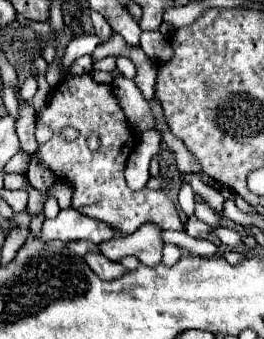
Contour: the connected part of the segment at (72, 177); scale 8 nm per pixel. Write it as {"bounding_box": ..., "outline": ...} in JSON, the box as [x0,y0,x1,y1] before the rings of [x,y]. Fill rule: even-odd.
{"bounding_box":[36,73,182,235],"outline":[[[88,73],[64,79],[54,91],[50,103],[36,115],[36,123],[42,123],[54,131],[50,141],[38,145],[36,155],[54,173],[54,177],[64,179],[72,185],[72,207],[76,211],[98,221],[108,221],[108,225],[114,225],[114,229],[120,229],[124,235],[132,233],[146,221],[154,221],[156,225],[162,225],[162,229],[182,229],[178,211],[164,191],[152,191],[146,187],[140,191],[130,191],[126,187],[124,167],[130,151],[134,149],[134,137],[110,85],[96,83]],[[64,125],[76,127],[80,133],[78,139],[68,145],[64,145],[64,141],[58,137],[58,129],[62,129]],[[90,133],[96,133],[100,137],[98,151],[90,151],[86,145],[86,137]]]}

